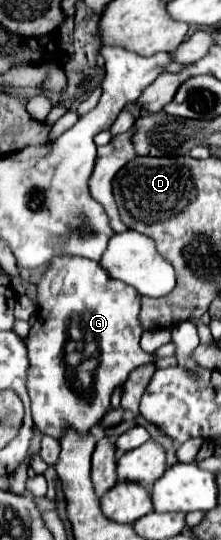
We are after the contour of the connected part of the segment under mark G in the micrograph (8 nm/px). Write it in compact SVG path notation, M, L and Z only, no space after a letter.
M52 260L52 266L48 266L46 274L38 282L38 320L26 338L30 348L32 416L34 426L44 436L60 440L68 430L74 430L80 436L88 436L90 428L100 424L100 420L110 410L110 396L114 388L124 384L134 368L154 362L152 354L140 348L140 336L144 332L138 318L140 300L142 296L132 286L110 278L108 272L94 260Z

